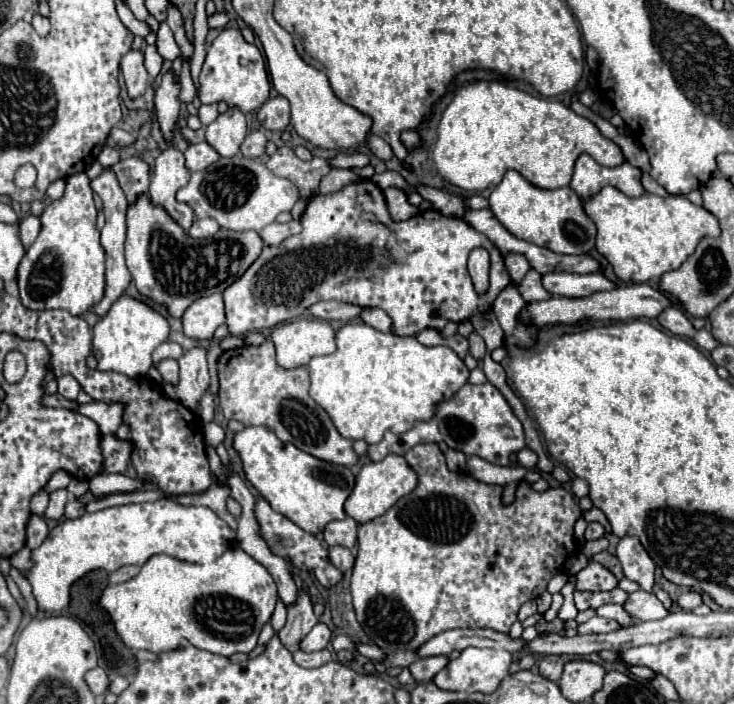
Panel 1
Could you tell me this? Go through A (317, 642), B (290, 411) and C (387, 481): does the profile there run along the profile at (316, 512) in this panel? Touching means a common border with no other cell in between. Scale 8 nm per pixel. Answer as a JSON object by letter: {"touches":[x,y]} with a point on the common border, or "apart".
{"A":"apart","B":{"touches":[299,448]},"C":{"touches":[349,494]}}

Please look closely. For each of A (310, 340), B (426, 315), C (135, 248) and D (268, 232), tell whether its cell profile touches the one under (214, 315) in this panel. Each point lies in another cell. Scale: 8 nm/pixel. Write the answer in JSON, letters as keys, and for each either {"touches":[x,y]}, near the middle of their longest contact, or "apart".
{"A":"apart","B":{"touches":[224,308]},"C":{"touches":[199,298]},"D":"apart"}

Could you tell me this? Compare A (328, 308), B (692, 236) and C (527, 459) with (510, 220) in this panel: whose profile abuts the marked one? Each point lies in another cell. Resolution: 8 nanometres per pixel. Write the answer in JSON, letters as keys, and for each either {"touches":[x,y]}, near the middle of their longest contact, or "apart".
{"A":"apart","B":{"touches":[593,222]},"C":"apart"}

